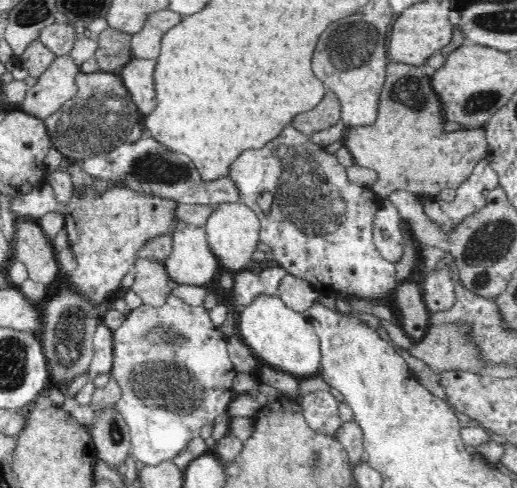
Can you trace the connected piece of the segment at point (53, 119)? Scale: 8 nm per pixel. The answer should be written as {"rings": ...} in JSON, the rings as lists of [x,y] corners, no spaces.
{"rings":[[[101,70],[93,73],[79,71],[75,83],[78,87],[76,94],[44,119],[52,147],[73,162],[104,154],[127,142],[140,114],[119,75]]]}

